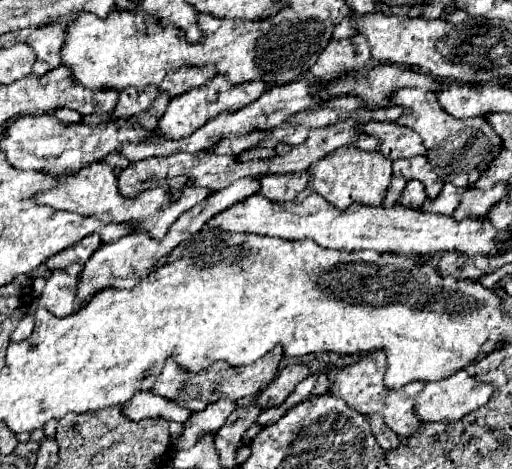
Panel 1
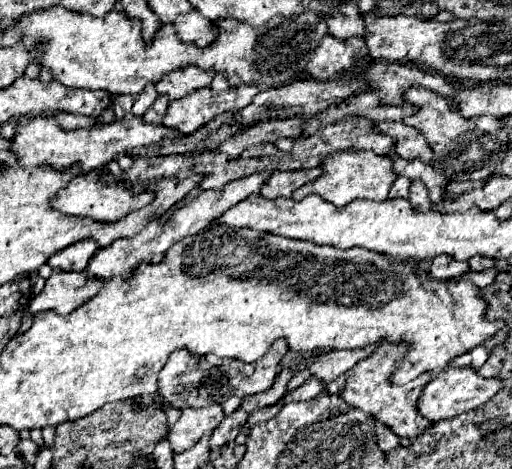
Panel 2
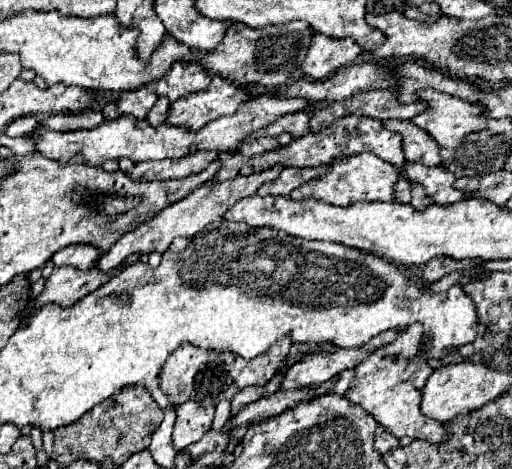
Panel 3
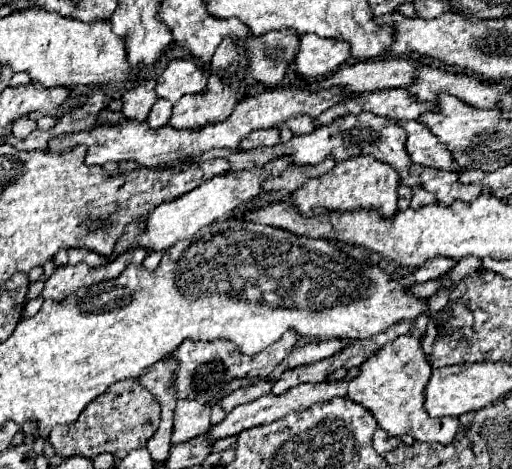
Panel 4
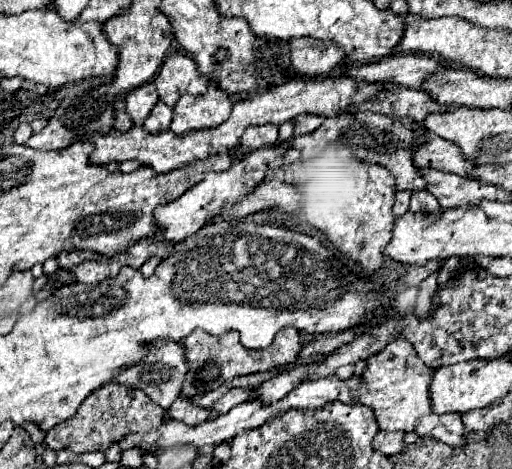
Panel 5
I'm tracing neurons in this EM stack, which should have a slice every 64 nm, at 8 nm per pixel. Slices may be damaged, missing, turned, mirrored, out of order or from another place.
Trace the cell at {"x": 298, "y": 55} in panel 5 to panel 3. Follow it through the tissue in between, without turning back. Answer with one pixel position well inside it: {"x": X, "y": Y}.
{"x": 325, "y": 56}

